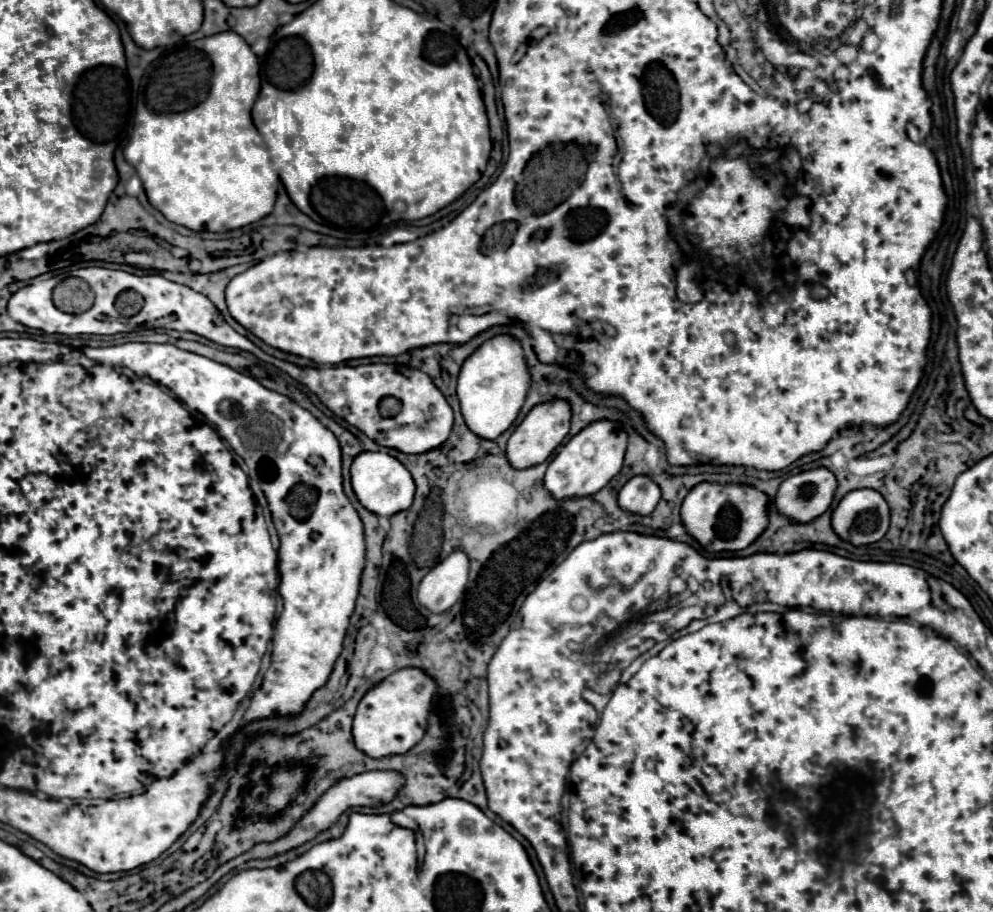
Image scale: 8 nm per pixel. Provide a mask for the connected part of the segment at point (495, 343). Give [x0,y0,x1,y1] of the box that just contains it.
[457,335,529,439]

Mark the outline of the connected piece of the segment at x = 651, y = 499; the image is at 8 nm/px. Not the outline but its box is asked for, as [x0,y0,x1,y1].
[619,475,661,515]

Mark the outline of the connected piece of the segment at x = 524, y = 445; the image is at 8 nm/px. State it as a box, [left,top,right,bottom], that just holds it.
[507,399,571,469]

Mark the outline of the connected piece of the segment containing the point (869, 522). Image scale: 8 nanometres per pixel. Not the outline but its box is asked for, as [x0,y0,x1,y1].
[831,489,889,547]

